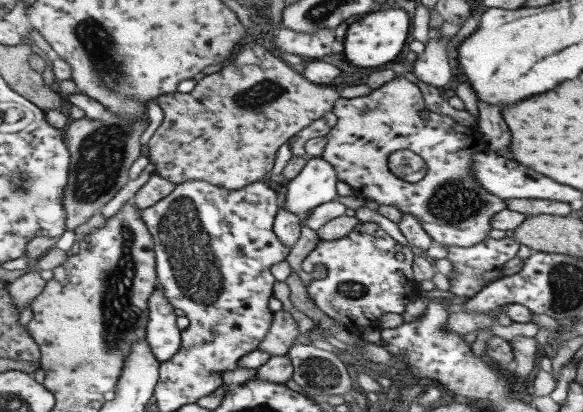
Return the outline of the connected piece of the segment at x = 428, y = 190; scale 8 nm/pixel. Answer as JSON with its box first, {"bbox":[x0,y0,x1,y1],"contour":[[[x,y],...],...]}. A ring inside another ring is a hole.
{"bbox":[320,76,506,247],"contour":[[[397,76],[367,95],[353,99],[337,98],[332,107],[336,124],[325,135],[326,144],[320,156],[333,166],[336,178],[349,185],[355,197],[370,198],[378,205],[392,205],[402,214],[414,217],[421,224],[423,231],[443,247],[475,245],[491,231],[492,217],[506,207],[506,200],[490,194],[477,183],[470,168],[472,155],[487,150],[486,138],[477,125],[465,127],[442,114],[425,112],[425,117],[421,119],[419,113],[423,109],[425,103],[416,85]],[[399,149],[409,149],[423,160],[426,172],[419,181],[401,181],[389,171],[388,155]]]}

